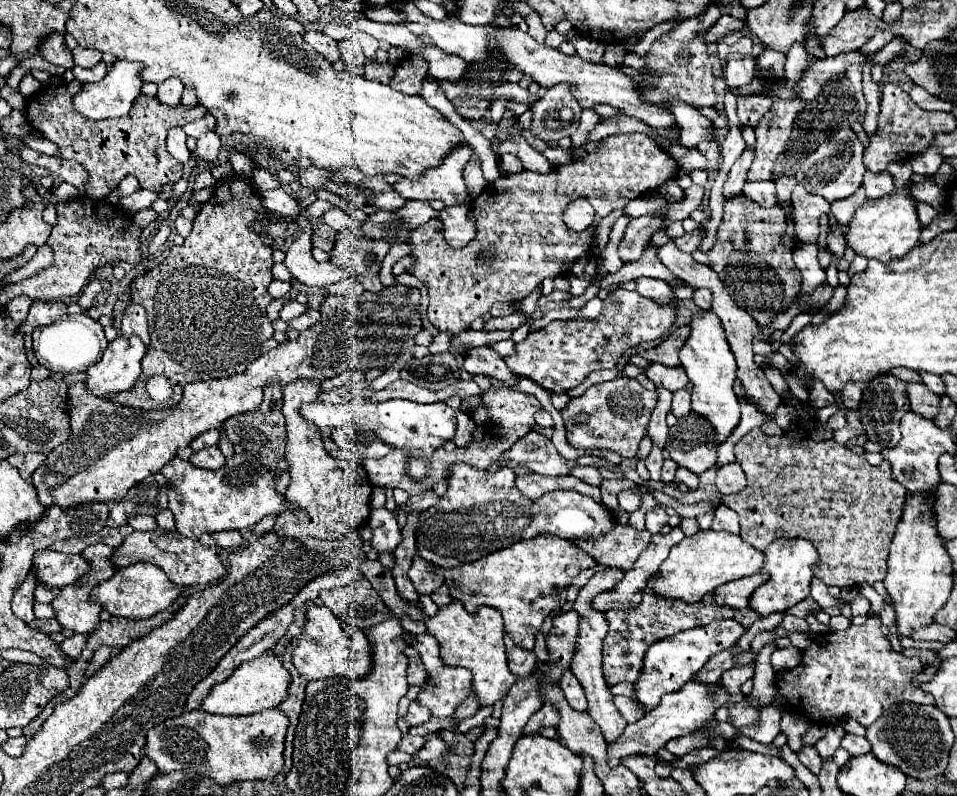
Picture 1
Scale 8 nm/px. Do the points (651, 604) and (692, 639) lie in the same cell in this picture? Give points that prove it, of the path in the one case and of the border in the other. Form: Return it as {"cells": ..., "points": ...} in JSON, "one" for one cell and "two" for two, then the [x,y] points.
{"cells":"two","points":[[635,684],[642,674],[644,657],[652,645],[661,641],[664,637],[669,637],[694,627],[703,627],[712,623],[712,621],[732,618]]}

